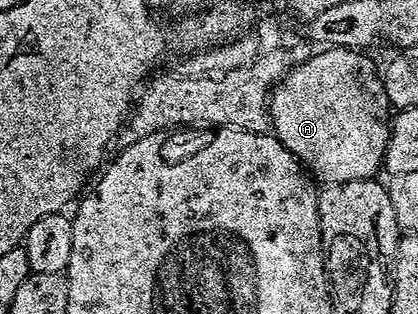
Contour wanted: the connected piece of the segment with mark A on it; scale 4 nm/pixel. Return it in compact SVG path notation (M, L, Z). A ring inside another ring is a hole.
M329 46L323 47L318 50L315 56L307 58L303 64L298 64L289 69L286 75L274 85L274 91L270 93L268 101L268 124L272 129L272 134L275 136L283 146L298 159L299 164L303 169L319 185L329 186L332 184L343 184L344 182L356 182L357 180L368 180L377 177L380 169L383 167L386 155L386 142L390 137L390 121L392 119L392 105L389 98L386 97L386 91L382 85L382 76L374 69L374 64L369 60L369 55L363 54L361 51L352 48L332 48Z

